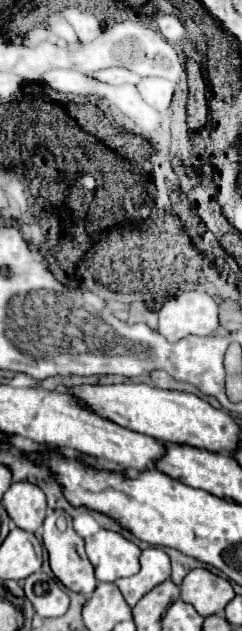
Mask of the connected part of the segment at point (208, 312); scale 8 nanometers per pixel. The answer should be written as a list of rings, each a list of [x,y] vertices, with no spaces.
[[[184,292],[160,308],[158,324],[158,332],[168,342],[190,334],[210,336],[218,328],[218,304],[206,292]]]

